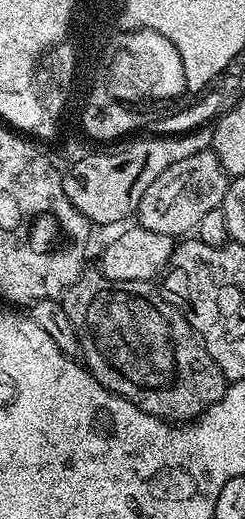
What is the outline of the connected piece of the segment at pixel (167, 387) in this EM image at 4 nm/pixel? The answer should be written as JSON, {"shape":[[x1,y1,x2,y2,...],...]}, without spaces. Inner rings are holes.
{"shape":[[101,274,88,276,89,275,79,279,77,284,73,284,71,288,68,289,64,296,64,303,66,305,68,318,76,330,78,346,79,349,81,349,80,356,84,361,85,367,89,368,91,374,95,376,109,392,114,392,116,395,124,397,142,412,147,412,153,416,161,416,162,419,171,422,189,422,197,418,201,412,207,412,216,402,220,402,220,398,226,393,228,387,228,381,225,374,220,370,220,366,216,366,216,362,210,357,205,346,202,345,198,335,194,332,194,327,183,318,178,309,172,307,172,305,162,296,161,291,159,291,151,281,108,280]]}

